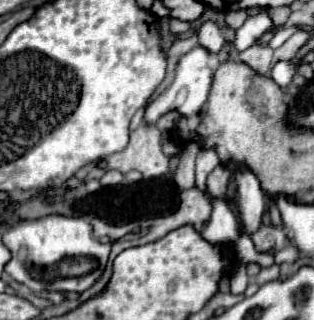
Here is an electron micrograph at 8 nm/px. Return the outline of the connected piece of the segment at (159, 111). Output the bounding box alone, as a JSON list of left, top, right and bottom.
[144,46,214,126]

